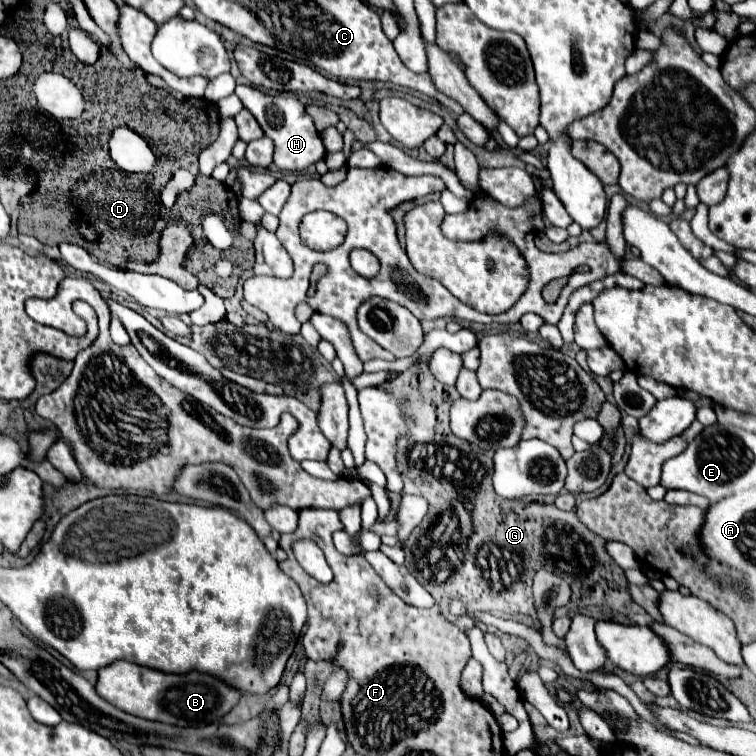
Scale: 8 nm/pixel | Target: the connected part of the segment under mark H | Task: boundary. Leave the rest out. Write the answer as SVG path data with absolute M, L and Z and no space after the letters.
M238 85L236 95L242 101L244 109L248 109L254 115L264 135L274 141L274 165L280 171L302 171L326 157L326 149L322 145L322 139L312 119L308 117L308 113L304 111L304 105L294 95L288 95L288 93L268 95L250 85Z

